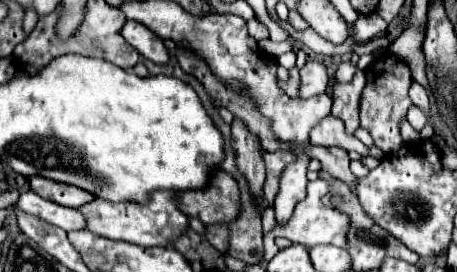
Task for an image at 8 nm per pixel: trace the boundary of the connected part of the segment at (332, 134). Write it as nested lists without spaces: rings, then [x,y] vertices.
[[[332,114],[310,132],[310,144],[324,148],[340,146],[344,150],[356,150],[360,156],[368,156],[368,146],[364,146],[358,138],[346,136],[344,122]]]

